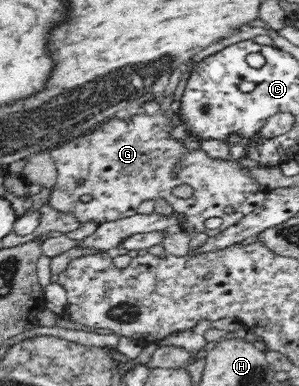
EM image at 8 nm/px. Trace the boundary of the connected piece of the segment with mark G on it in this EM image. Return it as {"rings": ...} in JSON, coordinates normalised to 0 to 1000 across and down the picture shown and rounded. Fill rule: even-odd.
{"rings":[[[468,290],[428,316],[375,303],[291,350],[244,358],[204,378],[174,383],[167,399],[194,433],[194,472],[174,487],[177,495],[157,523],[164,534],[204,549],[237,544],[271,580],[308,573],[328,585],[452,560],[478,521],[542,510],[569,526],[582,554],[622,560],[615,570],[602,570],[599,585],[609,596],[622,601],[656,596],[706,617],[712,609],[729,609],[732,598],[793,580],[809,565],[829,560],[829,552],[846,552],[883,528],[896,490],[829,451],[829,435],[796,438],[796,427],[816,422],[813,417],[722,415],[692,404],[672,383],[635,389],[615,381],[612,363],[565,358],[565,345],[582,332],[569,326],[565,311],[569,306],[552,303],[542,290],[518,298]],[[602,479],[629,479],[649,490],[635,513],[595,513],[575,503],[575,492]],[[756,534],[776,534],[783,549],[756,554],[749,549]],[[702,565],[739,565],[742,585],[719,598],[692,596],[689,570]]]}

